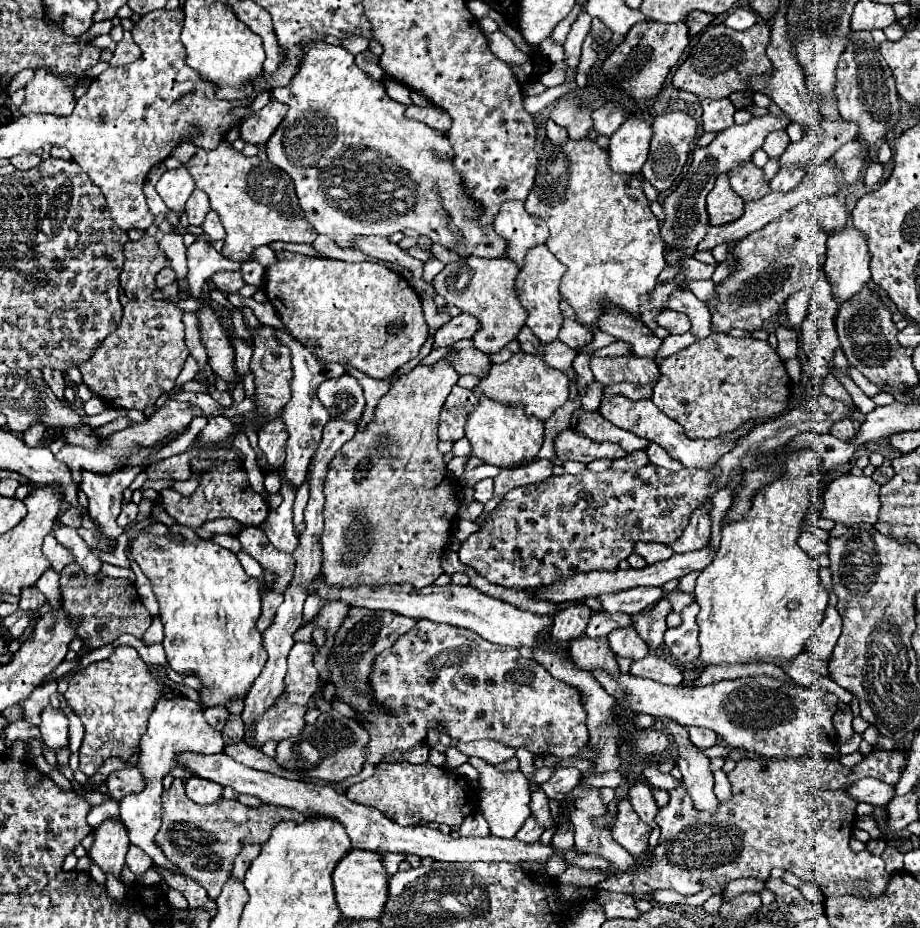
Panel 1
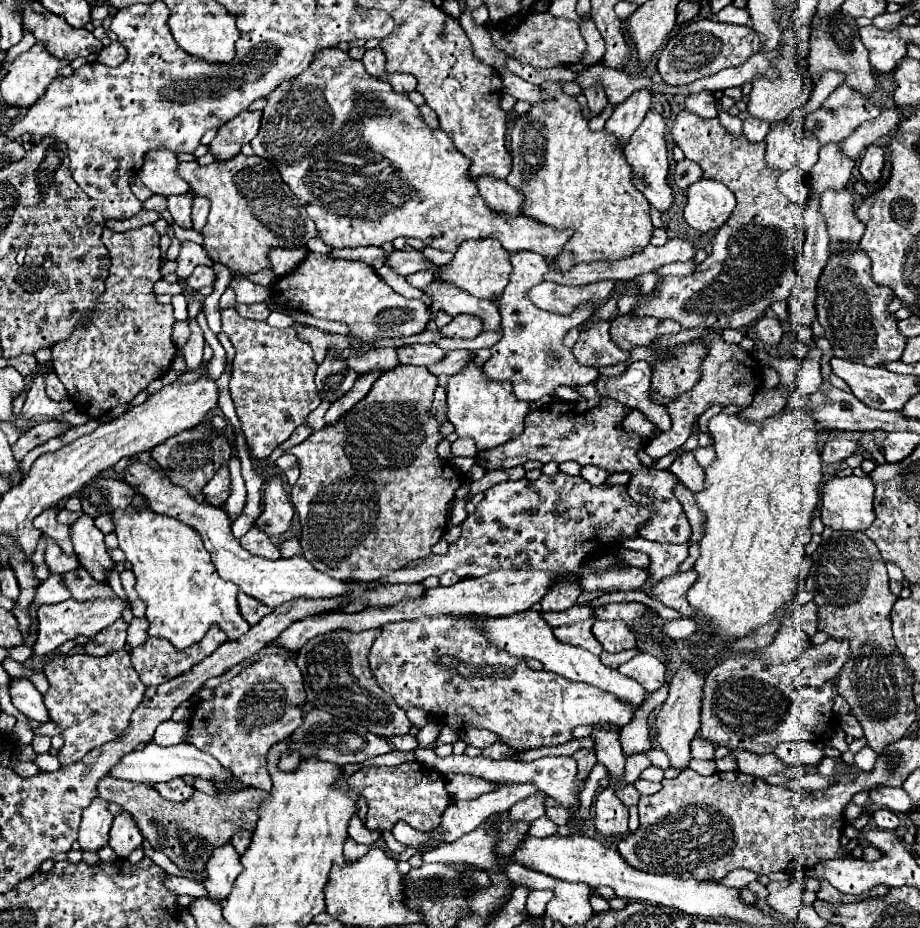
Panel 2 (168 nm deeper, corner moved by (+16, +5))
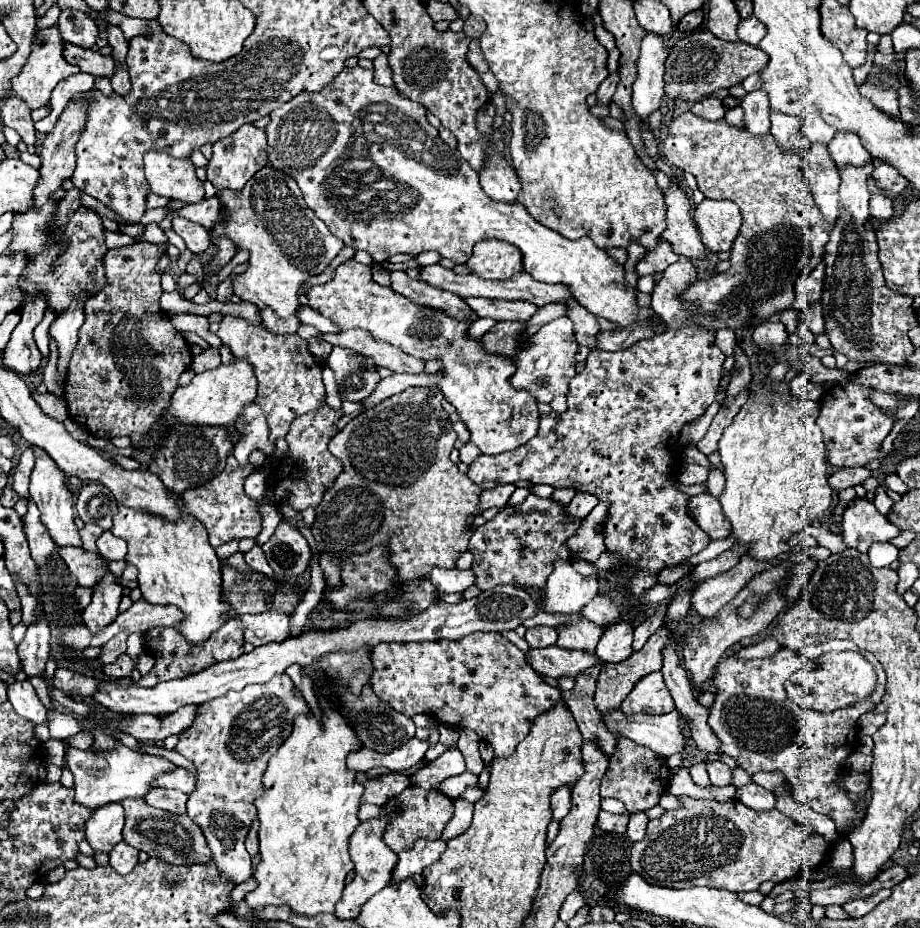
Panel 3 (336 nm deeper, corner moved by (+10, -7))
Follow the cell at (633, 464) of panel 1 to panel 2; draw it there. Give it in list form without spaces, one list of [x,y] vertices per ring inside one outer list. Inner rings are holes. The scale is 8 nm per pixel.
[[[584,466],[582,468],[582,472],[580,472],[590,484],[604,484],[606,480],[608,480],[608,472],[604,472],[604,470],[600,470],[600,468],[596,468],[596,466]]]

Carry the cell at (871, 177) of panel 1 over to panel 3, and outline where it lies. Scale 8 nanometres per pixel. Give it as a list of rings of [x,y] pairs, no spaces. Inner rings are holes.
[[[874,194],[870,198],[870,216],[880,220],[880,222],[886,222],[890,220],[892,216],[896,214],[894,210],[894,200],[888,196],[888,194]]]

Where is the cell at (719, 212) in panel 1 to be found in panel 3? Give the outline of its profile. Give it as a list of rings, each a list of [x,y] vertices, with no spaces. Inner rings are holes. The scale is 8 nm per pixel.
[[[704,200],[694,210],[700,238],[712,252],[728,252],[740,232],[742,214],[734,202]]]

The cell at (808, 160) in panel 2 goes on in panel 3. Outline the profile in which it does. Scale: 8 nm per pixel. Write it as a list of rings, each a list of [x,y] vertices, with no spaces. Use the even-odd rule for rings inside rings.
[[[812,110],[808,112],[810,116],[804,116],[800,118],[802,124],[804,124],[804,132],[808,136],[808,140],[832,140],[836,130],[830,128],[822,118],[820,118],[820,112],[818,110]]]

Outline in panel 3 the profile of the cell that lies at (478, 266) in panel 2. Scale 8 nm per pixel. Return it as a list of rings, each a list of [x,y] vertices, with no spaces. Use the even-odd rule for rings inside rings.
[[[482,240],[474,246],[474,252],[466,266],[486,280],[508,280],[522,272],[522,252],[504,240]]]

